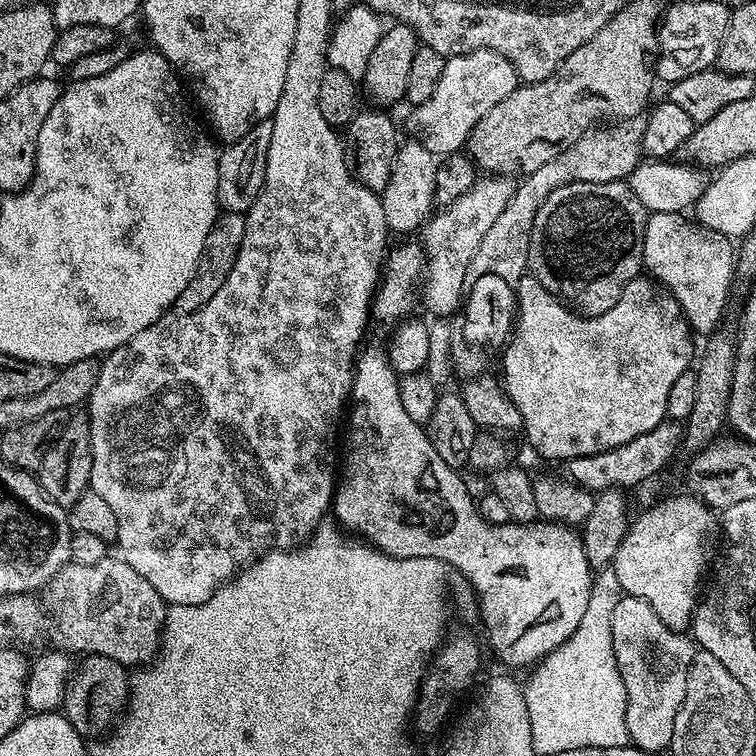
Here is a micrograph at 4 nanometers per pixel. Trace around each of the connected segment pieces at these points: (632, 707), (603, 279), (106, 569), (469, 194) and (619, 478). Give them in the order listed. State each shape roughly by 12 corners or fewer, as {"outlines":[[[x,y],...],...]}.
{"outlines":[[[620,597],[614,658],[626,730],[669,747],[694,644],[644,600]],[[624,180],[542,202],[531,275],[601,316],[644,268],[649,213]],[[123,558],[46,586],[69,653],[155,661],[169,605]],[[485,175],[423,225],[422,304],[461,307],[466,268],[511,179]],[[665,422],[617,448],[567,461],[593,494],[658,475],[681,447]]]}

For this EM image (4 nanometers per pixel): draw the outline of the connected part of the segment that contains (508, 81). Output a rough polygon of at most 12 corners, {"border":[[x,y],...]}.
{"border":[[479,48],[447,57],[411,135],[437,158],[459,153],[517,87],[516,68]]}

